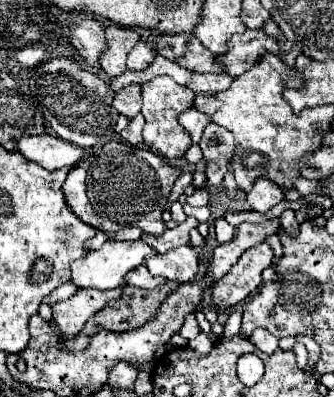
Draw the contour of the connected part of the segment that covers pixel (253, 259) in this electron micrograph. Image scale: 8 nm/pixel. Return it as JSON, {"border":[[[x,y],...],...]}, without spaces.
{"border":[[[260,243],[242,253],[242,259],[212,287],[212,301],[218,309],[234,307],[254,293],[262,283],[262,271],[272,265],[272,249]]]}

